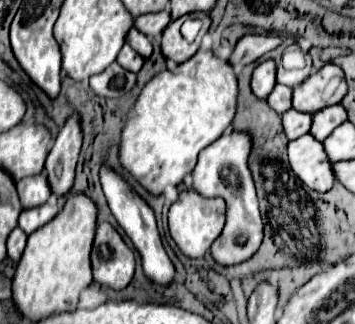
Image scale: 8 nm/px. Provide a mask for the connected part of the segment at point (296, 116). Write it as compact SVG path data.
M290 109L282 115L282 123L284 123L284 133L288 139L298 139L302 135L306 135L310 131L312 125L312 115L308 113L300 113L296 109Z

